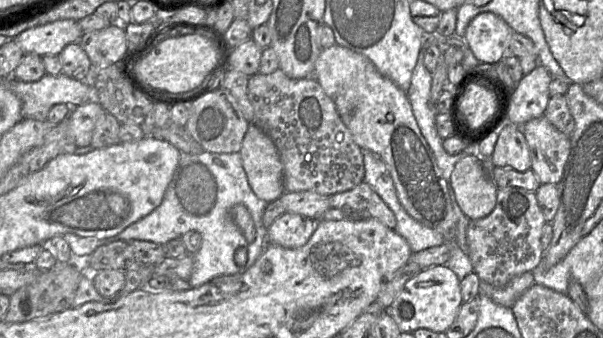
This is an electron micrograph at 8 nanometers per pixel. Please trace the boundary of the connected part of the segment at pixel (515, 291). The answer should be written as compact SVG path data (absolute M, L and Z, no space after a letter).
M526 271L511 279L503 287L495 287L480 281L479 294L489 297L496 304L512 308L515 301L534 283L532 273Z

